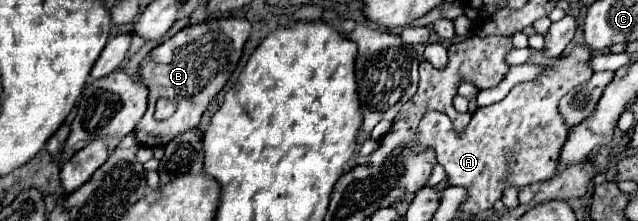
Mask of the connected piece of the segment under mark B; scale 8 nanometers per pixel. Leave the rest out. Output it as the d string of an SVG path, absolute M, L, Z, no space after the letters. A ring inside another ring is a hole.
M210 18L200 24L182 28L178 34L158 44L140 64L140 82L148 88L148 110L136 124L136 138L140 146L166 146L184 130L196 128L208 102L222 90L234 72L244 42L250 36L250 22L240 18ZM158 98L176 102L176 112L166 120L154 120L154 104Z

